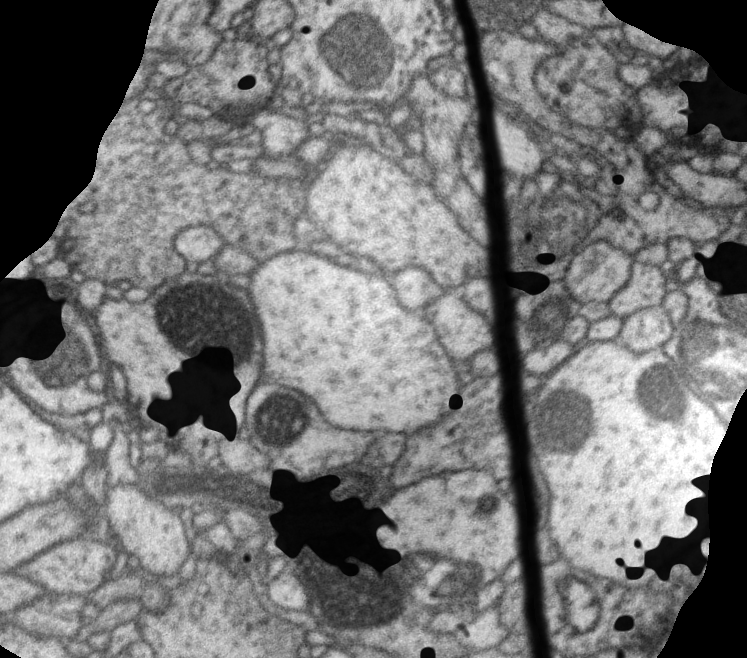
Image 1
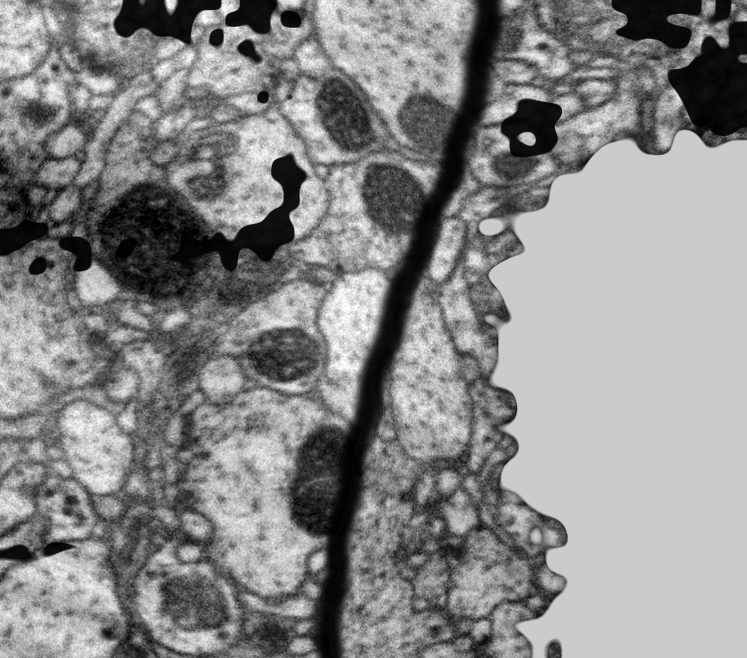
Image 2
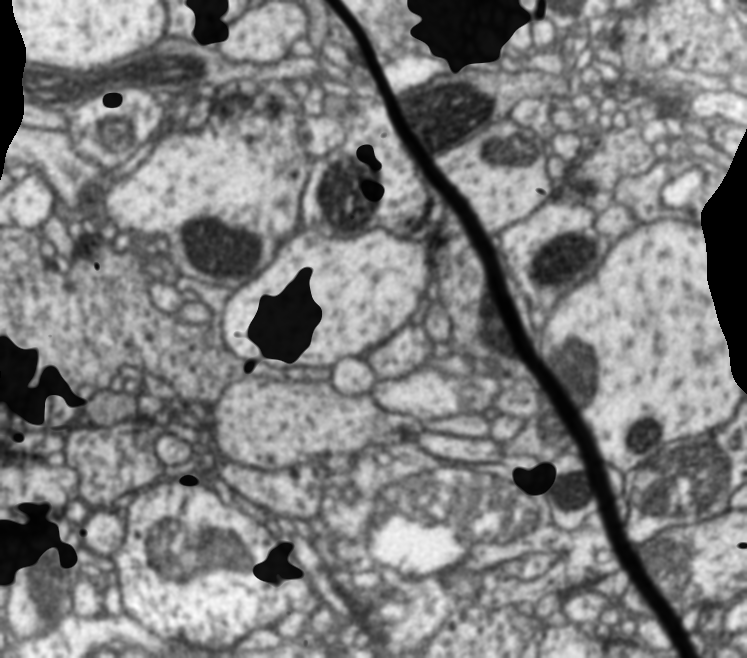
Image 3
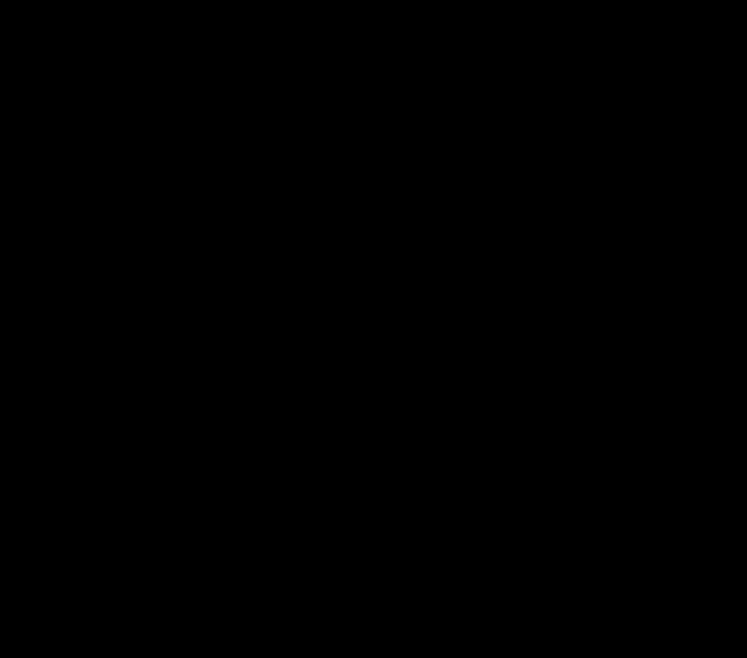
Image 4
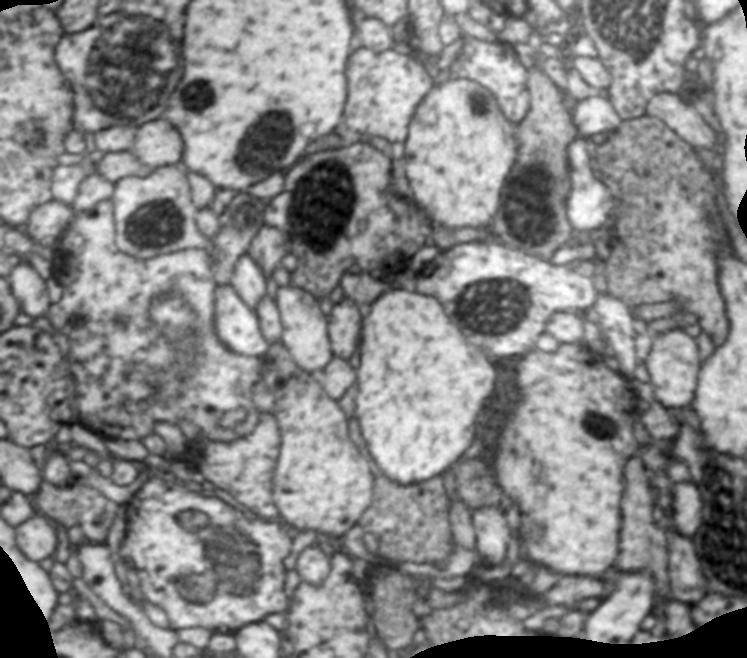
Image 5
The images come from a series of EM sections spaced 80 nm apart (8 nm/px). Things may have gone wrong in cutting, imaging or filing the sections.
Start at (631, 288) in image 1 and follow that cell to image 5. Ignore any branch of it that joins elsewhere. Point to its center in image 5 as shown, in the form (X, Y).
(115, 166)

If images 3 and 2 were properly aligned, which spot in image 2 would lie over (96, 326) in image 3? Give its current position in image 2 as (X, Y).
(349, 608)

